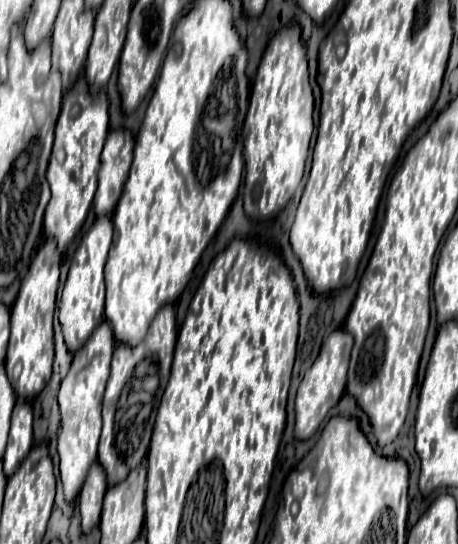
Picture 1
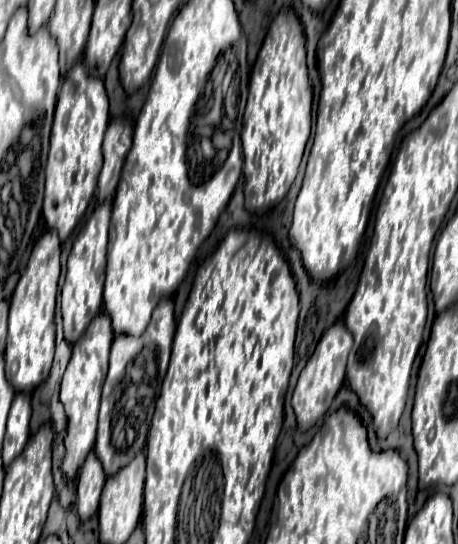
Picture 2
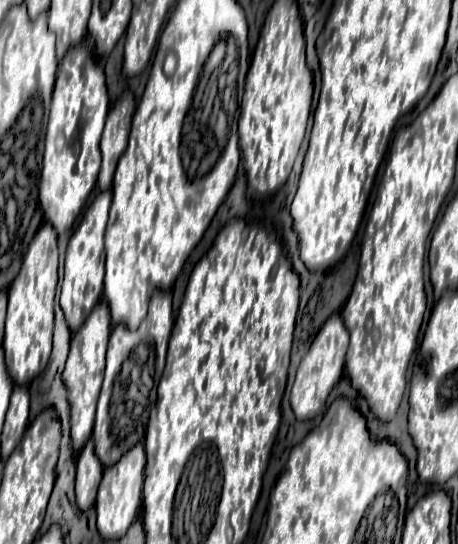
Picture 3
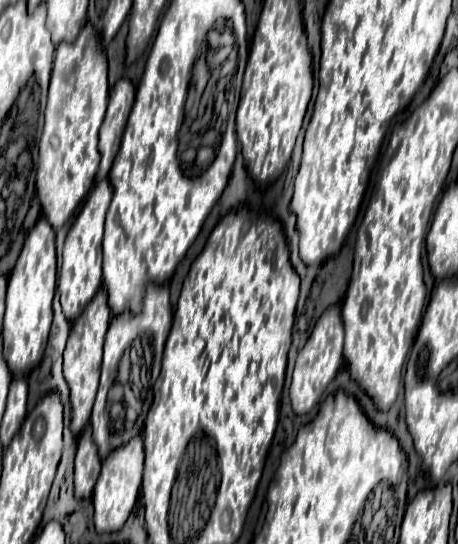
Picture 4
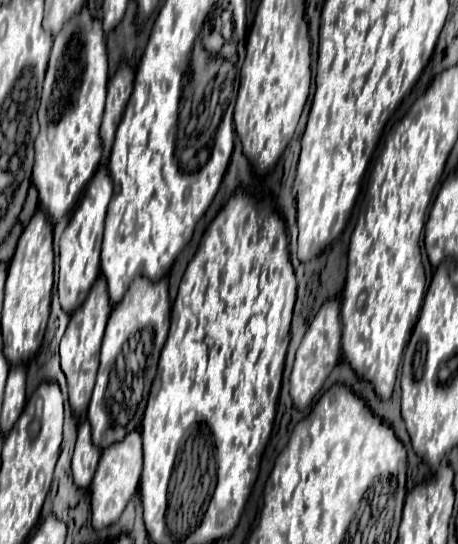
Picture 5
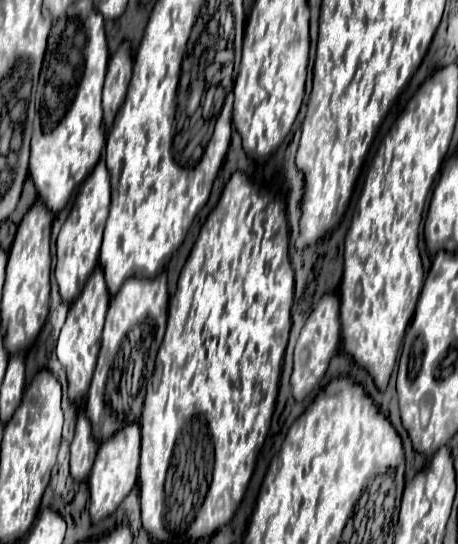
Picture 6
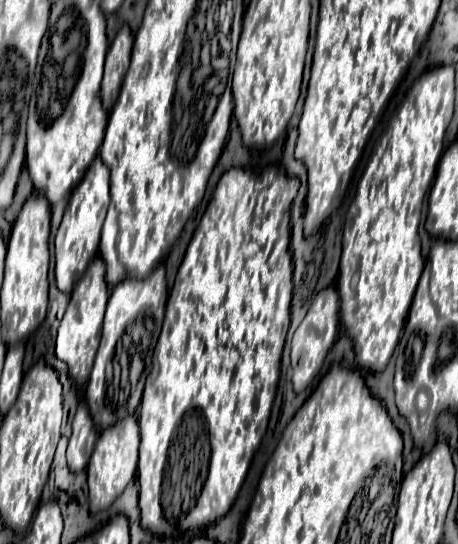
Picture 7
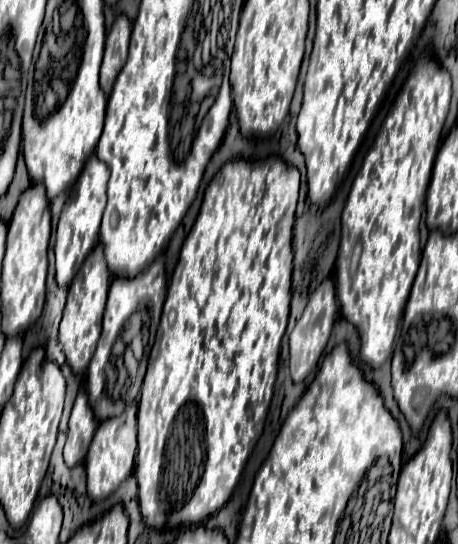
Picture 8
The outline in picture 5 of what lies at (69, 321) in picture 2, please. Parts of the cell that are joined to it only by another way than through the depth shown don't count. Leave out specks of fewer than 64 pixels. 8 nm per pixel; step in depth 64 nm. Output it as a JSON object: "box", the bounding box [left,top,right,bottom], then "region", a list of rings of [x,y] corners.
{"box":[58,168,112,314],"region":[[[100,168],[94,178],[90,180],[84,198],[80,200],[80,206],[76,206],[70,224],[66,226],[62,238],[60,238],[60,272],[58,272],[58,296],[62,310],[66,314],[72,314],[80,304],[86,300],[92,284],[100,276],[100,244],[102,244],[102,232],[104,232],[104,218],[106,208],[112,198],[112,180],[108,176],[106,168]]]}

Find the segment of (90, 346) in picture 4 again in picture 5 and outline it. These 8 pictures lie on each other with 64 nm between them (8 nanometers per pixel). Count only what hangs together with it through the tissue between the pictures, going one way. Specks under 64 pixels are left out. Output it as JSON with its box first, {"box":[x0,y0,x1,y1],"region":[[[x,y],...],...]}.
{"box":[60,276,112,420],"region":[[[100,276],[96,280],[96,284],[92,286],[86,302],[72,314],[68,330],[60,342],[62,372],[66,374],[70,406],[78,420],[84,418],[84,414],[88,410],[88,400],[92,396],[92,388],[94,388],[96,372],[98,372],[98,364],[100,364],[100,358],[98,358],[100,344],[102,344],[102,336],[104,336],[104,328],[106,328],[110,312],[112,312],[112,306],[110,306],[110,298],[108,298],[108,290],[106,290],[106,280],[104,280],[104,276]]]}

